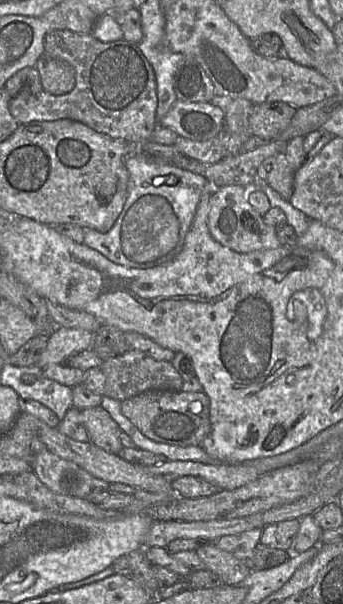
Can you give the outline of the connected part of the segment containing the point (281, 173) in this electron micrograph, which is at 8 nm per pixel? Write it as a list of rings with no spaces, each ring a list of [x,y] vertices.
[[[284,152],[266,158],[259,165],[256,175],[284,200],[290,201],[294,191],[295,171],[289,165]]]

